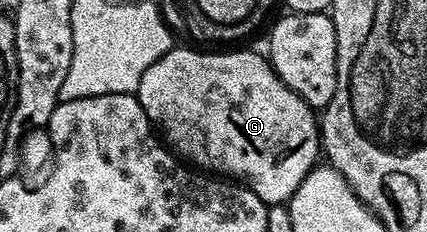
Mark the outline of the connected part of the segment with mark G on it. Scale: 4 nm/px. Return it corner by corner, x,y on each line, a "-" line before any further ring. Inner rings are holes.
240,48
225,49
228,50
225,54
203,54
200,50
170,49
166,52
166,56
154,60
154,64
150,64
150,68
146,68
146,72
142,72
142,80
138,84
135,95
142,104
148,121
151,122
153,127
158,131
159,137
163,139
181,159
187,160
193,167
203,168
208,172
219,172
224,176
231,176
237,183
243,184
247,186
249,190
254,191
268,206
278,206
292,199
294,192
298,192
298,184
302,184
302,180
318,165
318,159
322,154
318,114
313,107
306,104
306,100
302,100
302,96
295,94
295,92
276,75
275,68
263,53
255,54
252,50
236,49

